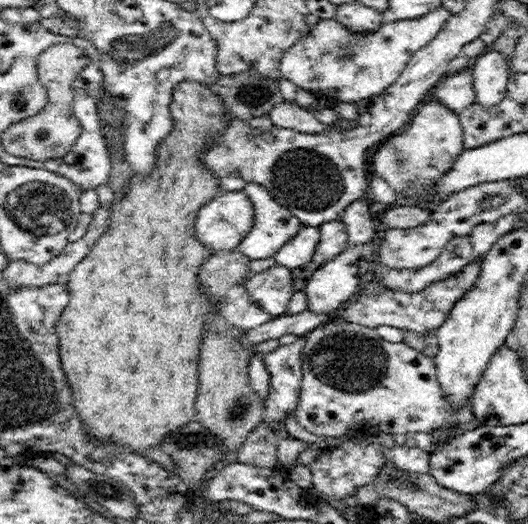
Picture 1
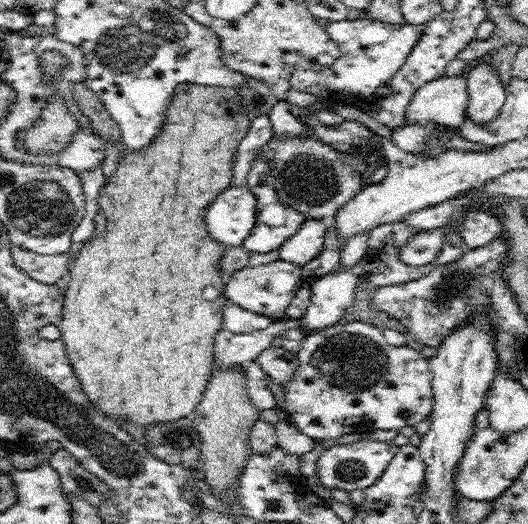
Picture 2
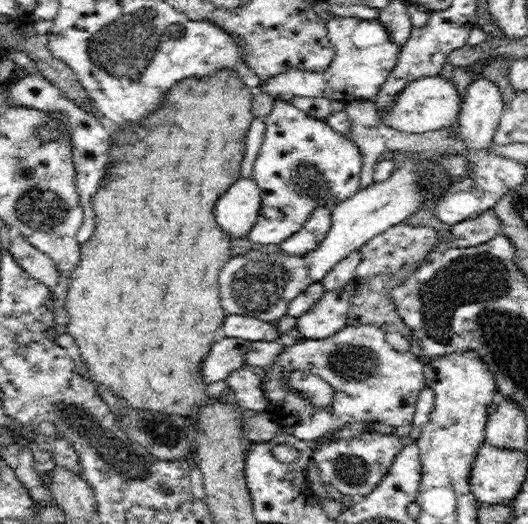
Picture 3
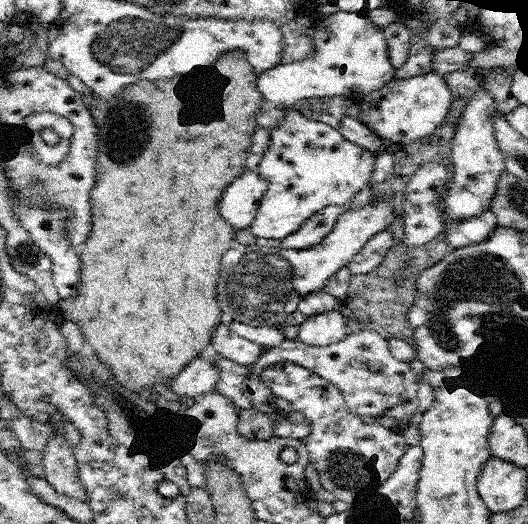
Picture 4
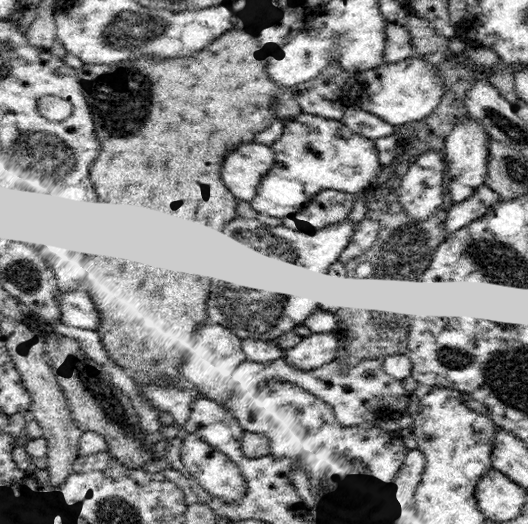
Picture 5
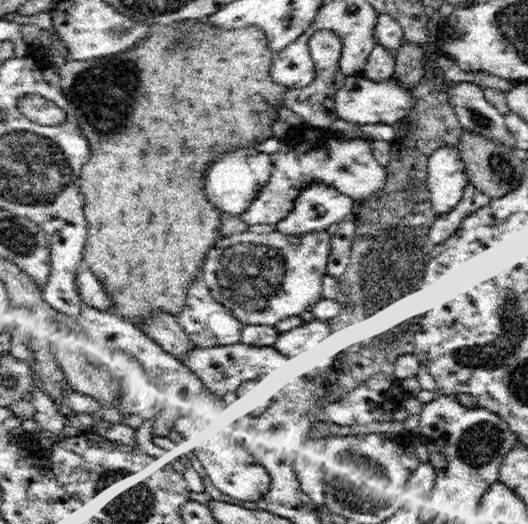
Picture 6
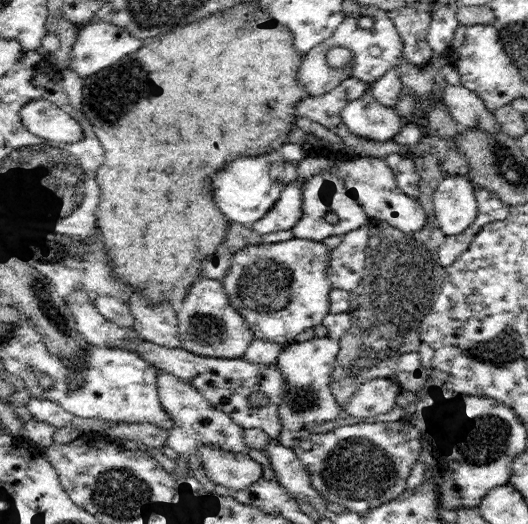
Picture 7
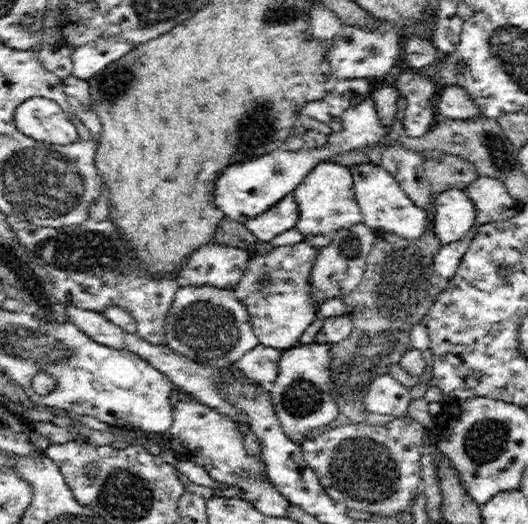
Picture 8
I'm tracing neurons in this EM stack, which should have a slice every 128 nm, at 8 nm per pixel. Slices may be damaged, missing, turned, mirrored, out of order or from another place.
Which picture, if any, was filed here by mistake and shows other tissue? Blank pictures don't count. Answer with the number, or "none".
none

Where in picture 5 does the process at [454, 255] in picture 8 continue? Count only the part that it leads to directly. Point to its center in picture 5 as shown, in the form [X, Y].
[460, 214]

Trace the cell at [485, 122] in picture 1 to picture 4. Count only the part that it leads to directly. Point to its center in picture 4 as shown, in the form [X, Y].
[525, 120]

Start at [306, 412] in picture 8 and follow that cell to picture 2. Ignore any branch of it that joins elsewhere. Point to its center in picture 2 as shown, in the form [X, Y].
[332, 296]

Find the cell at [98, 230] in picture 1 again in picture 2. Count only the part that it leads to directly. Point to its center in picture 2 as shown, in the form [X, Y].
[46, 269]

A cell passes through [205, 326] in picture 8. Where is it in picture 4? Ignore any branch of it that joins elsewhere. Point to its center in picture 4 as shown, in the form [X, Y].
[238, 349]

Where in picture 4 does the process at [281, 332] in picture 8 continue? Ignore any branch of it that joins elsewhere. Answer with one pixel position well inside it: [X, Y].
[260, 286]

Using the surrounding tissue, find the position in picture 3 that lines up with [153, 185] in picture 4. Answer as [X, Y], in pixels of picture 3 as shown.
[153, 185]

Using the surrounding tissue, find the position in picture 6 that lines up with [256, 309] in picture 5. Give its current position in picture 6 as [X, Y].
[252, 289]

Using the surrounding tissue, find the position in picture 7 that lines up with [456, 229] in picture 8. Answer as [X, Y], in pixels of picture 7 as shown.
[456, 229]

